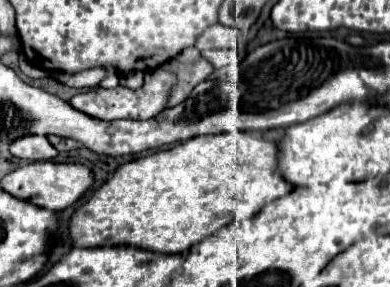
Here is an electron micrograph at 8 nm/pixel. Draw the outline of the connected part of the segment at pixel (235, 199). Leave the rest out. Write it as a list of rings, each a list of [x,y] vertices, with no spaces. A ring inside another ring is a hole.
[[[218,133],[218,135],[202,135],[202,137],[194,137],[194,139],[188,139],[172,149],[166,149],[166,151],[158,151],[158,153],[152,153],[152,155],[146,155],[146,157],[140,157],[140,159],[134,159],[130,163],[124,163],[116,169],[114,177],[108,179],[70,219],[70,235],[72,235],[72,241],[76,247],[104,247],[104,245],[144,245],[144,249],[154,249],[154,251],[160,251],[160,253],[182,253],[182,251],[188,251],[192,245],[196,245],[198,241],[202,241],[204,237],[216,233],[218,229],[226,227],[228,223],[232,221],[246,221],[246,219],[252,219],[256,213],[260,213],[260,209],[266,205],[266,203],[272,203],[276,201],[278,197],[284,197],[288,193],[294,191],[294,185],[290,181],[286,181],[280,171],[278,171],[278,145],[276,141],[268,141],[262,133]]]

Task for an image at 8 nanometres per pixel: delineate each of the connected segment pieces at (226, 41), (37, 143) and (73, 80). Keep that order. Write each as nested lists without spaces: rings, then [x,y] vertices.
[[[216,23],[212,27],[208,27],[194,43],[194,47],[198,51],[204,49],[228,49],[228,47],[236,47],[240,41],[240,31],[234,25],[222,25]]]
[[[28,135],[28,137],[18,137],[10,145],[10,153],[20,159],[30,159],[30,161],[48,161],[58,155],[58,151],[48,143],[46,137],[40,135]]]
[[[96,67],[96,69],[88,69],[82,71],[82,73],[76,73],[76,75],[60,75],[58,81],[60,83],[66,83],[70,87],[76,87],[76,89],[82,89],[82,87],[98,87],[100,81],[110,75],[110,71],[106,67]]]

